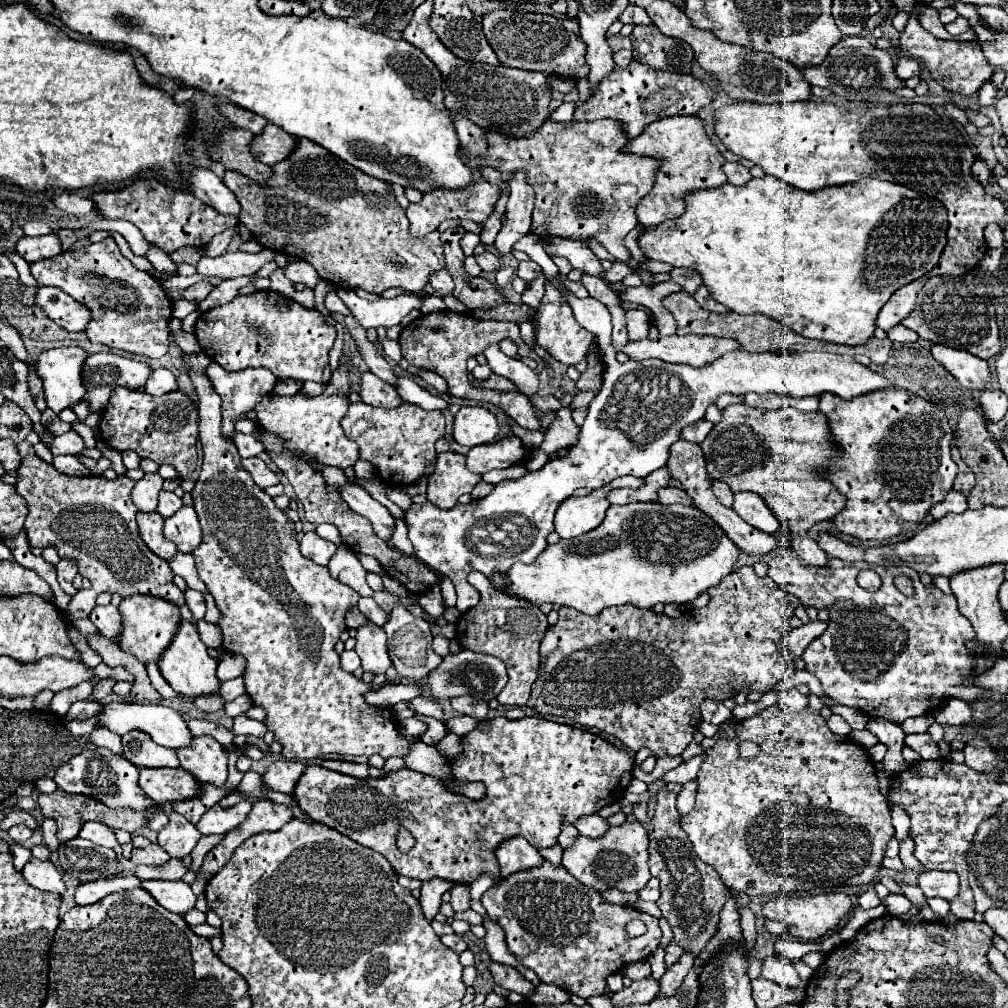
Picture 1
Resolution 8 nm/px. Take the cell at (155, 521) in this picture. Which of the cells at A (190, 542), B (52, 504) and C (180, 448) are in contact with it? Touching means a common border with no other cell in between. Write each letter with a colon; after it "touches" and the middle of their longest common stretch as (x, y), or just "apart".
A: touches (166, 537)
B: touches (144, 541)
C: apart

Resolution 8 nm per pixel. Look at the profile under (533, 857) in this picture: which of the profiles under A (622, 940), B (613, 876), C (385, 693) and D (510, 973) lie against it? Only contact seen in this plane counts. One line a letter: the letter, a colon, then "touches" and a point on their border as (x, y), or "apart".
A: touches (523, 869)
B: apart
C: apart
D: apart

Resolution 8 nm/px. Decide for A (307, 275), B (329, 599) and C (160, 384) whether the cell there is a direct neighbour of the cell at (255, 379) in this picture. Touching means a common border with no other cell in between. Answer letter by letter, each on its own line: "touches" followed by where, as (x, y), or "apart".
A: apart
B: touches (220, 399)
C: apart

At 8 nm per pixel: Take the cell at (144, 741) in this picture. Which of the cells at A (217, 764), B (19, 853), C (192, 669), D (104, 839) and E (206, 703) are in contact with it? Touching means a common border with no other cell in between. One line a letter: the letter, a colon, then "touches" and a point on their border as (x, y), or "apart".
A: touches (178, 758)
B: apart
C: apart
D: apart
E: apart

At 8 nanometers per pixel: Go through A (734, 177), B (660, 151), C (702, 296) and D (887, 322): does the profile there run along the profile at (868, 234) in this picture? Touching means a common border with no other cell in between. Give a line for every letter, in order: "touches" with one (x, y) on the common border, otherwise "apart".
A: touches (739, 185)
B: touches (684, 202)
C: touches (715, 299)
D: touches (895, 292)

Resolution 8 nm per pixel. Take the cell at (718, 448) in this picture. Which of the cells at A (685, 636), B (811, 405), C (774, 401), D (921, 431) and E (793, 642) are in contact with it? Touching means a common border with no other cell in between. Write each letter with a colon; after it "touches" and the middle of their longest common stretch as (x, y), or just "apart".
A: apart
B: touches (800, 410)
C: touches (764, 410)
D: touches (833, 463)
E: apart

